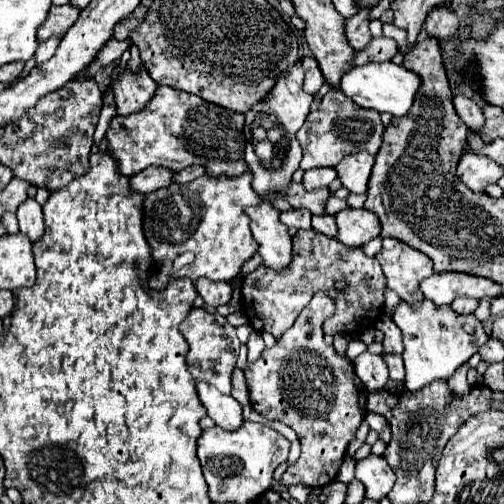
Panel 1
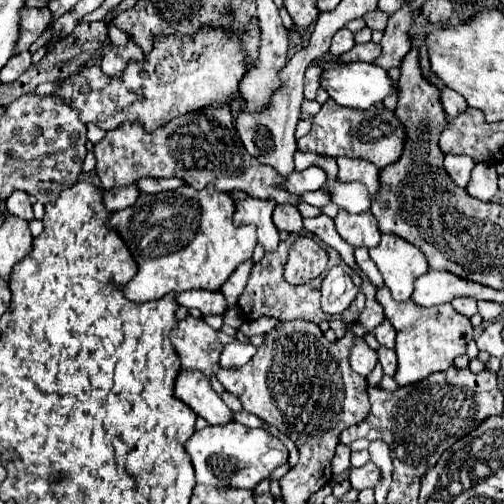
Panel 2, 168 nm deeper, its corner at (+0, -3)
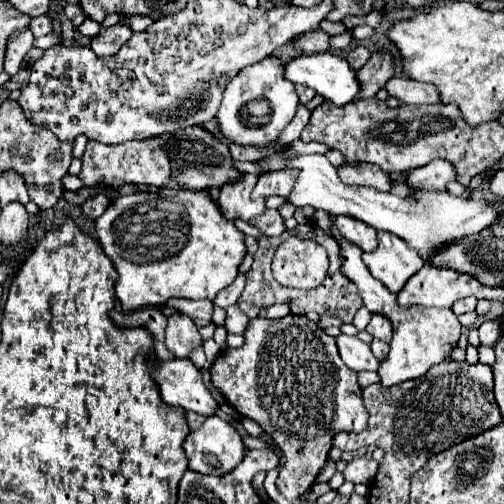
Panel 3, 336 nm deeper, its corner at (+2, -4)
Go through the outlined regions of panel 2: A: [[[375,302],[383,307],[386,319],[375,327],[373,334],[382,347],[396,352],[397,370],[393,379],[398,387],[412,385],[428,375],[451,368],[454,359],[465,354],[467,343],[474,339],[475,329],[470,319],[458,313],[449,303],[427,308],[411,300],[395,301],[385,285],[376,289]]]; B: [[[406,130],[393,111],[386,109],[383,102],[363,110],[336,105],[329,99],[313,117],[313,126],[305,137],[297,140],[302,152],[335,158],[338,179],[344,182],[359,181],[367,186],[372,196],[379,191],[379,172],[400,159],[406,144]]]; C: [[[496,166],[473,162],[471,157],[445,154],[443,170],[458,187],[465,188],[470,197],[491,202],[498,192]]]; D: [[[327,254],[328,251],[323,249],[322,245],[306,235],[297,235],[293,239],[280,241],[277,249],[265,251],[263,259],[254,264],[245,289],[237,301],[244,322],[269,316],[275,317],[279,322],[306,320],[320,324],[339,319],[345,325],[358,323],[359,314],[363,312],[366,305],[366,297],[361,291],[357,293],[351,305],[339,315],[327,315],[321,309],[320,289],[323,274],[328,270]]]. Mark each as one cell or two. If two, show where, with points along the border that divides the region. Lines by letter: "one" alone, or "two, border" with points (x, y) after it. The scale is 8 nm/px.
A: two, border (386, 317), (394, 328), (394, 348)
B: two, border (335, 159), (338, 156), (366, 158), (380, 169)
C: two, border (475, 162), (470, 170), (469, 179), (463, 187)
D: two, border (291, 239), (282, 267), (282, 277), (295, 285), (322, 276)

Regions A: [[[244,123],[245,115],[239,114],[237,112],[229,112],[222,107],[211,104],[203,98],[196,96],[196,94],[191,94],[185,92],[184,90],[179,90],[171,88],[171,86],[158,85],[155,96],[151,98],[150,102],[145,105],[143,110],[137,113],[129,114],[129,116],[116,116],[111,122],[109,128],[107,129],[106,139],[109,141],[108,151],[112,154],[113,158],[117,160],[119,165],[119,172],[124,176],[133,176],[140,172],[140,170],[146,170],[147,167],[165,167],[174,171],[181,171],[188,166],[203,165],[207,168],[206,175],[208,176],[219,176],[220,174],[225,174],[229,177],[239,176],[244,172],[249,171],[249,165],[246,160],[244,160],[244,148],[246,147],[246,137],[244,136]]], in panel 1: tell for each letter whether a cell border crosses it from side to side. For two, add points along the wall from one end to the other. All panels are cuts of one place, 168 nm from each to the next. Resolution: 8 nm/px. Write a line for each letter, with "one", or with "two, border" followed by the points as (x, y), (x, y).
A: one

